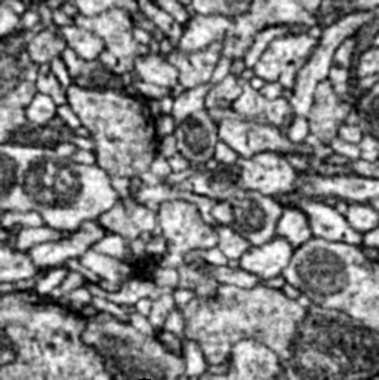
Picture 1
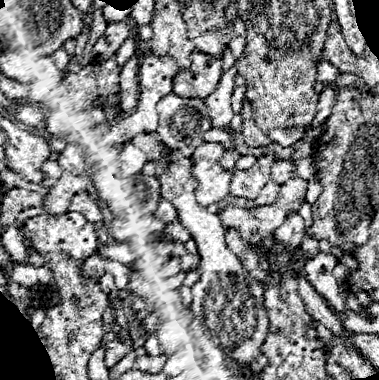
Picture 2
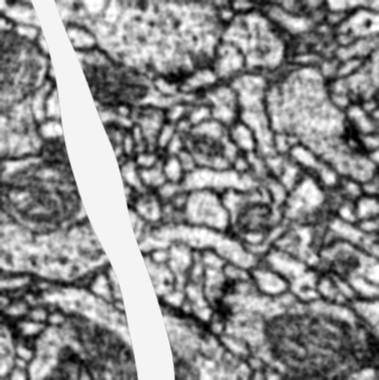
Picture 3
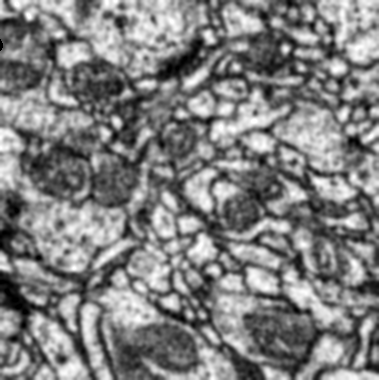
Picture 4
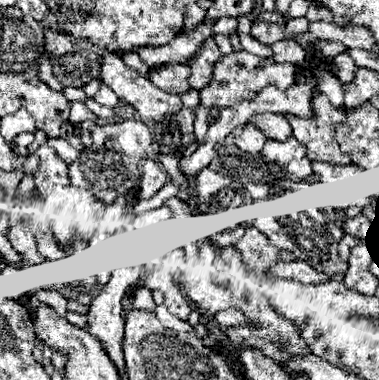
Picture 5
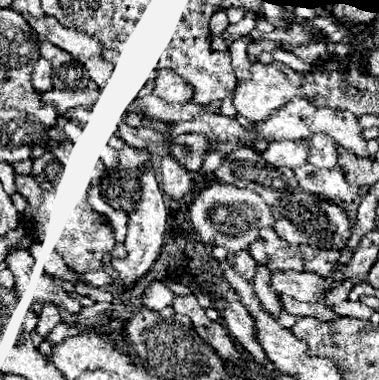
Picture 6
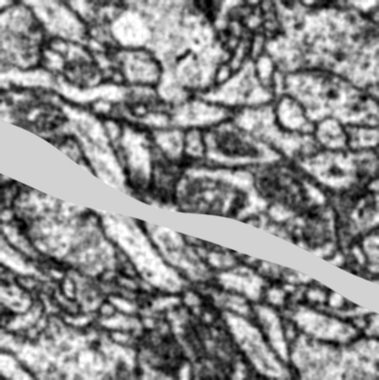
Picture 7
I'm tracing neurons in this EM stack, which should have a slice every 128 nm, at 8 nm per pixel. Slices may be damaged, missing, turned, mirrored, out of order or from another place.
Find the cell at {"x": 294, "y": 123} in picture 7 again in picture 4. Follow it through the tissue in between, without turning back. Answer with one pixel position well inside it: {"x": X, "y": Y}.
{"x": 226, "y": 166}

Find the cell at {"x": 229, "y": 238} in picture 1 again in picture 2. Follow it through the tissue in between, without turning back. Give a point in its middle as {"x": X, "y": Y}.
{"x": 220, "y": 108}

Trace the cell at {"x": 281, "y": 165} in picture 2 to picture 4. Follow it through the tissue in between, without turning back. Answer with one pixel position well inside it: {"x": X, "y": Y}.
{"x": 165, "y": 224}

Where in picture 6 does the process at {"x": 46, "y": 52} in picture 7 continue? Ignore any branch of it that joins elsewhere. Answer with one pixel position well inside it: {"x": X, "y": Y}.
{"x": 41, "y": 78}

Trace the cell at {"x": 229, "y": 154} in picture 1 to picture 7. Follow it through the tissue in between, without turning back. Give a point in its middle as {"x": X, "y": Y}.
{"x": 330, "y": 133}

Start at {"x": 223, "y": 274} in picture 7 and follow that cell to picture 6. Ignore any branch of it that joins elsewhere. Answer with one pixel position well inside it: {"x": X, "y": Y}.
{"x": 306, "y": 287}

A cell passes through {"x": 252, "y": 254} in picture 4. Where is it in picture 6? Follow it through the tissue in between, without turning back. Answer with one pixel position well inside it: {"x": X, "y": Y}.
{"x": 365, "y": 256}

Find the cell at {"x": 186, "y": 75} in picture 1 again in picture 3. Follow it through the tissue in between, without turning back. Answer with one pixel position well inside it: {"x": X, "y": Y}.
{"x": 133, "y": 29}

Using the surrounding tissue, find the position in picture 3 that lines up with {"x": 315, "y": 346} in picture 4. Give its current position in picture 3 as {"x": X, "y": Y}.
{"x": 333, "y": 350}

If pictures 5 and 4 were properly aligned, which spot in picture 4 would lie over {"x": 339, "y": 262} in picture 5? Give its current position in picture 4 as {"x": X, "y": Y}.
{"x": 344, "y": 253}

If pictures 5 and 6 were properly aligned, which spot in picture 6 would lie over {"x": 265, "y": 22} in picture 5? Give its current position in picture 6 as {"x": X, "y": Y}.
{"x": 290, "y": 49}

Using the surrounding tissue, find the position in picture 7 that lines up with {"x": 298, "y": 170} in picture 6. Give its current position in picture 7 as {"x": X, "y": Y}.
{"x": 288, "y": 151}

